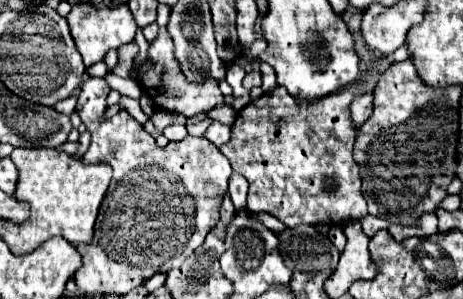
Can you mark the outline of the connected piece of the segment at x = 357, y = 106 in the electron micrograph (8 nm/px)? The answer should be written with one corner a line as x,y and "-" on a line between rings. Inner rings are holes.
363,94
361,98
357,98
351,104
351,118
355,122
355,126
361,126
373,112
373,94

